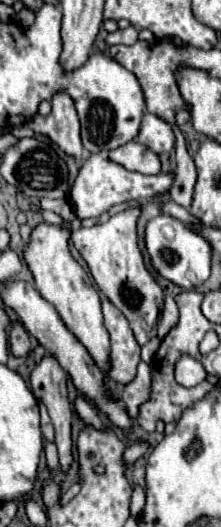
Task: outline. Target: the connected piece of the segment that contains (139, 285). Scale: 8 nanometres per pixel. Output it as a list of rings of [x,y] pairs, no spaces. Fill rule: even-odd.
[[[132,207],[116,213],[106,223],[80,227],[72,231],[72,243],[84,257],[98,289],[124,313],[124,317],[128,319],[134,331],[136,341],[144,345],[154,335],[154,329],[164,305],[164,293],[160,285],[152,279],[152,275],[146,271],[142,253],[138,249],[138,239],[136,239],[138,215],[140,215],[140,209]]]

